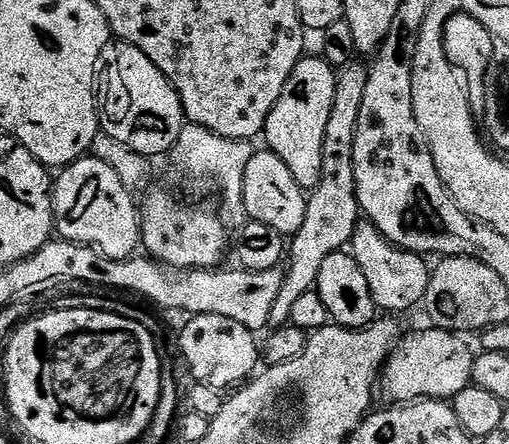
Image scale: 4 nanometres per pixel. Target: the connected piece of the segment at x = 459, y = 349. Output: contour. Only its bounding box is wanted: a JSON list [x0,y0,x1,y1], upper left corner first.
[382,329,474,405]

